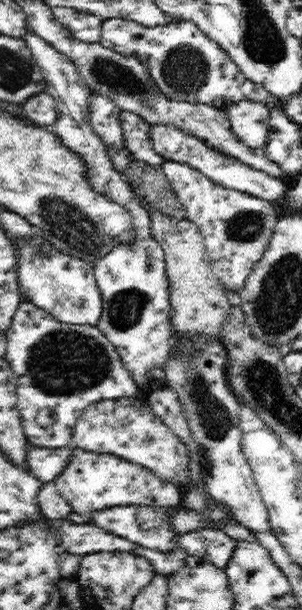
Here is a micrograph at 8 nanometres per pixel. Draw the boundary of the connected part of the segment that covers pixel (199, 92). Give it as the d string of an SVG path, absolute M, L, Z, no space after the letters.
M103 19L102 26L100 44L124 56L135 54L142 64L146 64L158 90L174 100L212 104L224 111L242 100L259 102L270 109L278 105L274 95L262 85L248 80L227 52L193 22L176 20L158 27L147 27L132 20Z

